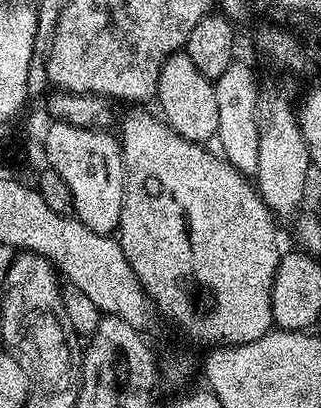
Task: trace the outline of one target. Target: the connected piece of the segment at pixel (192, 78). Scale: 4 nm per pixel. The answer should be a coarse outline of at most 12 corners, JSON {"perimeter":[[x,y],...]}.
{"perimeter":[[185,51],[159,69],[154,100],[167,128],[216,140],[215,82]]}

